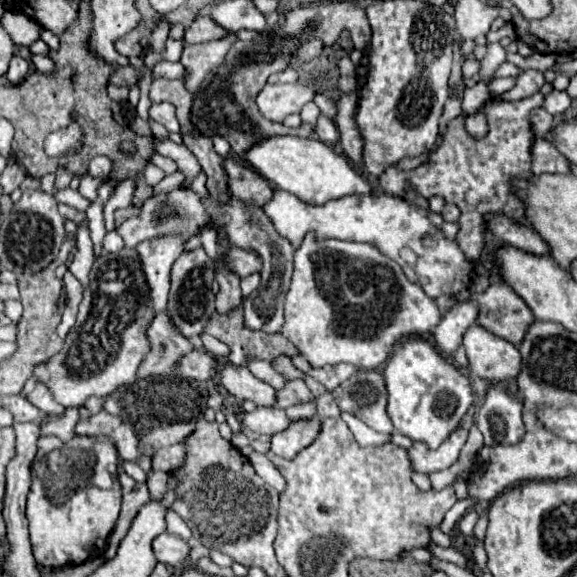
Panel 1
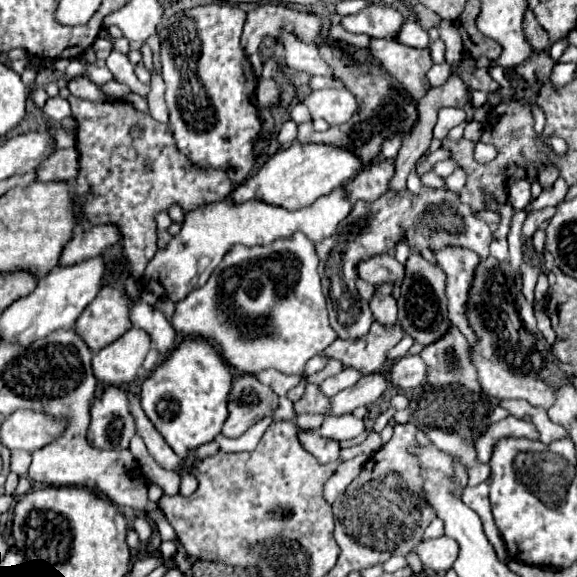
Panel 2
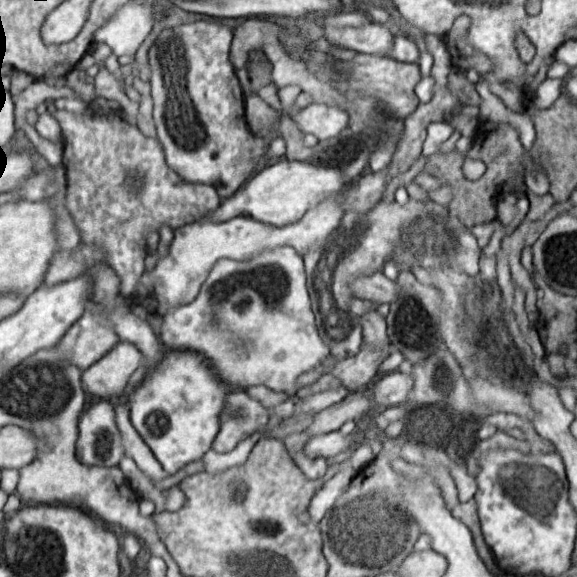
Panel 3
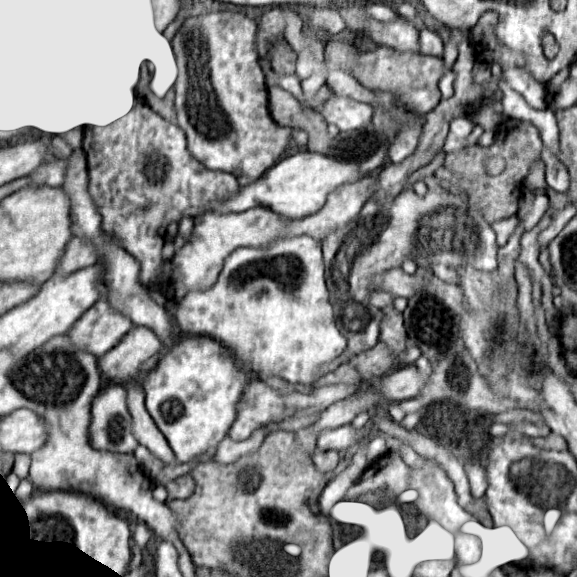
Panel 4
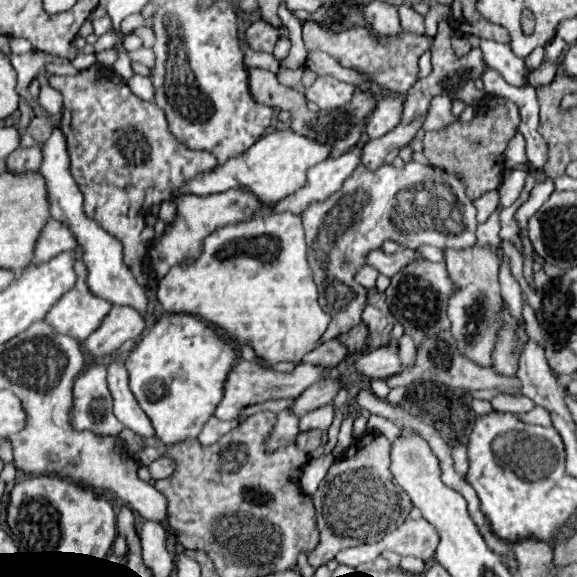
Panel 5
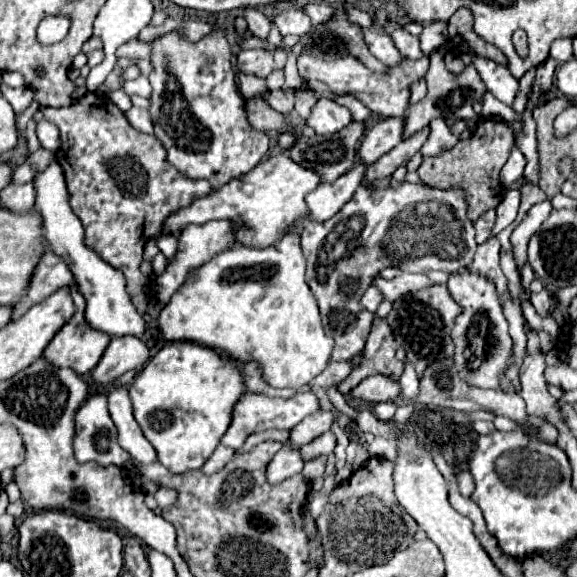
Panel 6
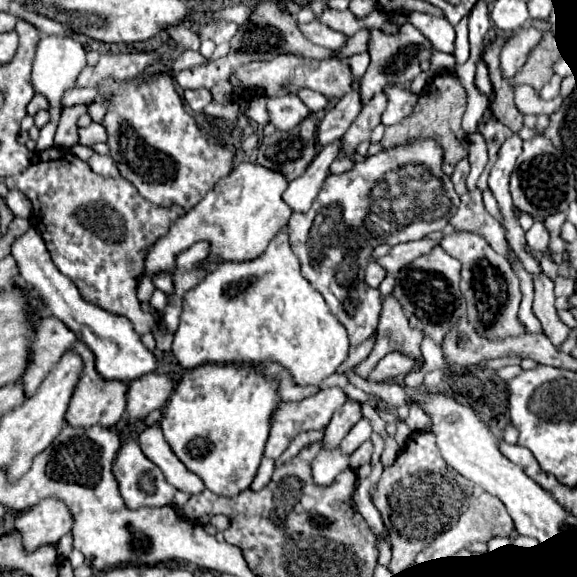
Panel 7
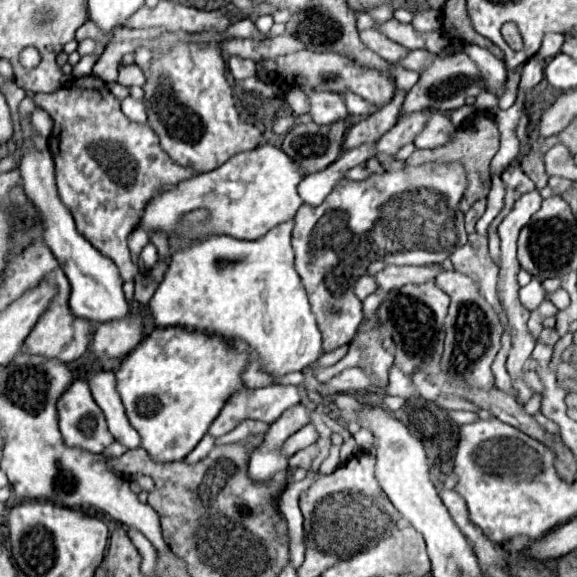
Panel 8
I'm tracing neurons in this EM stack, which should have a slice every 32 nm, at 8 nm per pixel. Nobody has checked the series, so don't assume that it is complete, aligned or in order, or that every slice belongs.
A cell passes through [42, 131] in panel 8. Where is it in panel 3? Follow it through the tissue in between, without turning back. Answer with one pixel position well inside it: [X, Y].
[46, 125]

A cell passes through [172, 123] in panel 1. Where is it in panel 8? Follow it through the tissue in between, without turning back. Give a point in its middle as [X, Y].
[439, 133]

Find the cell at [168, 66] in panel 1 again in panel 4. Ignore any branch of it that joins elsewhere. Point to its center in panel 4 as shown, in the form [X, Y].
[447, 85]

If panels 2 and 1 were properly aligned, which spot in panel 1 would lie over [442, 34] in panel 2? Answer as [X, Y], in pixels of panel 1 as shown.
[170, 29]

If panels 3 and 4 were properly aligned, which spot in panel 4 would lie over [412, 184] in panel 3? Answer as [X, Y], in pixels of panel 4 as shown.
[433, 178]

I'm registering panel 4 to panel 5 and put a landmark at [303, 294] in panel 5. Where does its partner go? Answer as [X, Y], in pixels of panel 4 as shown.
[321, 316]

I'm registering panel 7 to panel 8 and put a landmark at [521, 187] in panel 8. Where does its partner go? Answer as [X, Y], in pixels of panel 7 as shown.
[498, 135]

